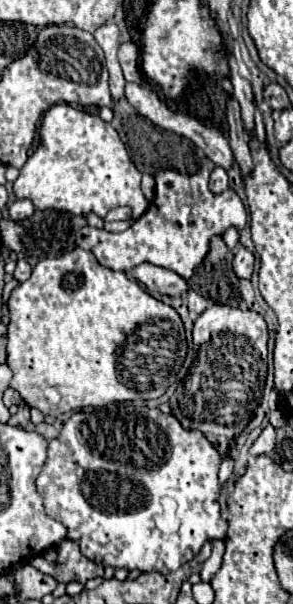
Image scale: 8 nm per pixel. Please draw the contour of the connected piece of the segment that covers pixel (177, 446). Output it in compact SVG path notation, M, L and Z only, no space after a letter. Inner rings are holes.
M125 401L125 403L107 405L101 409L87 409L87 411L73 413L63 423L61 435L49 443L49 457L41 469L41 475L37 477L37 491L43 497L47 515L53 517L55 521L61 521L69 529L67 537L73 541L79 541L79 547L87 559L101 563L105 567L113 565L113 567L125 567L125 569L169 573L169 571L179 569L183 563L191 561L207 541L225 539L227 521L221 517L221 509L219 509L219 489L221 489L217 481L219 465L221 465L219 453L201 433L191 433L183 429L181 423L173 415L163 415L159 409L149 409L143 401Z

